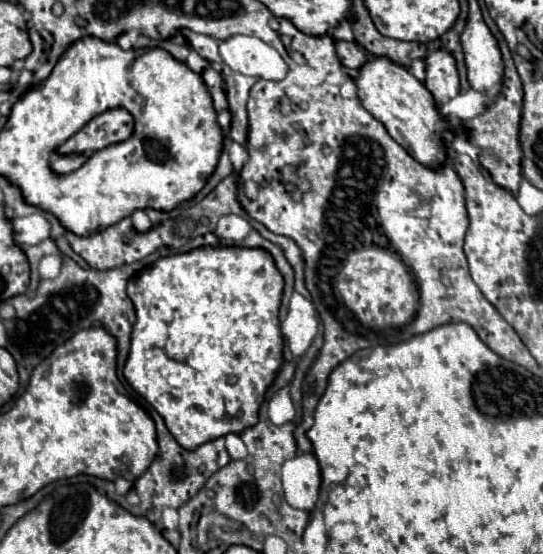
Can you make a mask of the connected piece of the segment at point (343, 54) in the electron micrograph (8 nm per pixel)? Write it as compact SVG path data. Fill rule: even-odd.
M334 40L334 46L336 46L336 54L338 54L340 62L342 62L346 68L358 70L358 68L368 60L368 54L366 54L362 48L358 48L354 42Z

